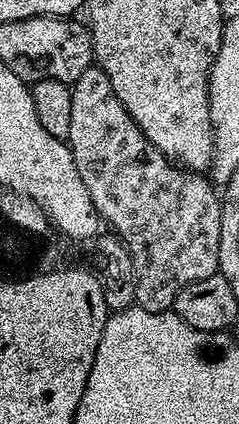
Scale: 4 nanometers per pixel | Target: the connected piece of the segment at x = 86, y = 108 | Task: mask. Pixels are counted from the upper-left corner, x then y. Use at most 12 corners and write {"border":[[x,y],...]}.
{"border":[[93,64],[68,153],[134,260],[171,311],[220,269],[222,198],[138,128]]}

